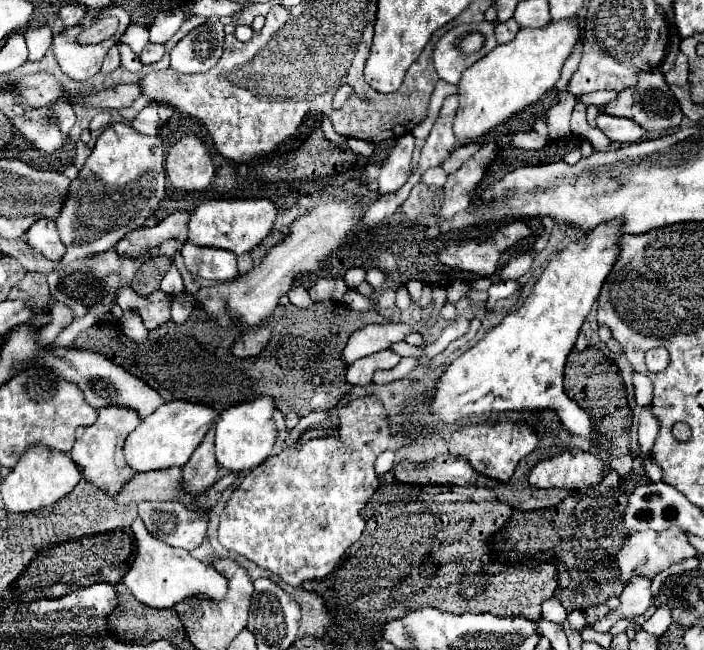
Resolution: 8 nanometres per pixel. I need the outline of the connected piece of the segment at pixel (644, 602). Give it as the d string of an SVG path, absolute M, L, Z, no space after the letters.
M635 574L619 598L621 598L621 606L617 610L613 610L607 618L591 624L595 632L609 632L609 628L621 618L641 616L651 606L651 578Z

